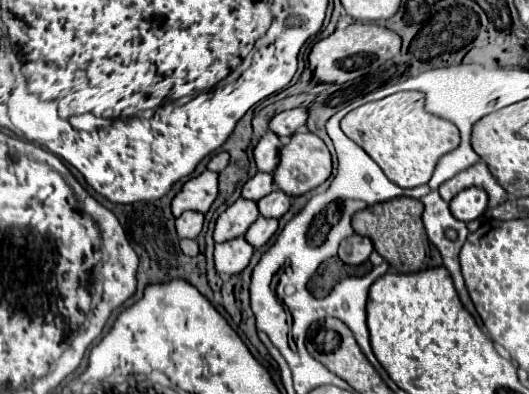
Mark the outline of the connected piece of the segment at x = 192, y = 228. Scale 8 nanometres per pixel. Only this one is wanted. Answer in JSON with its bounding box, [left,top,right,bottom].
[176,211,204,239]

